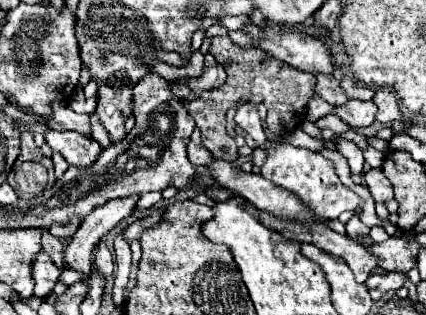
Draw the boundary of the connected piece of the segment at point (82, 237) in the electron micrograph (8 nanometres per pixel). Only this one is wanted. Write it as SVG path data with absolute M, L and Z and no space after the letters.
M129 195L123 199L111 199L103 207L97 207L87 219L83 219L79 231L65 249L65 263L69 269L81 273L85 281L91 275L95 247L105 233L117 227L125 217L129 217L137 205L139 195Z

